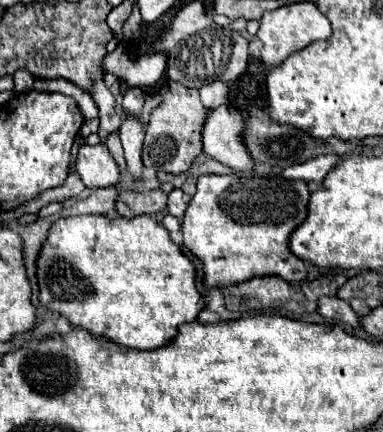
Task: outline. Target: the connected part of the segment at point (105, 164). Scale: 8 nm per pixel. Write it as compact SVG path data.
M83 144L77 154L75 172L81 176L87 188L107 188L119 182L119 168L105 144Z

